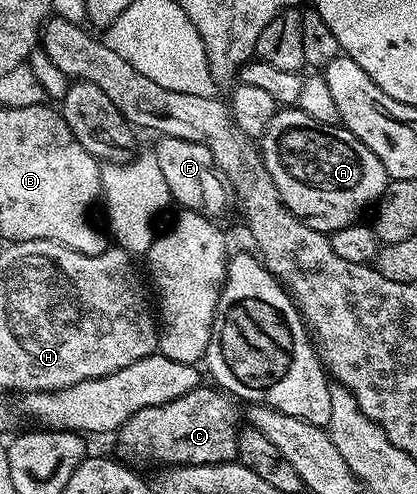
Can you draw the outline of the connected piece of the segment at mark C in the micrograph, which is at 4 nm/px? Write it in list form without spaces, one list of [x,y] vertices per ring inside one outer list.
[[[199,386],[188,390],[188,394],[180,394],[172,402],[164,402],[160,406],[148,406],[128,422],[124,422],[116,439],[130,452],[135,452],[142,460],[159,460],[162,466],[177,466],[180,464],[225,464],[233,461],[238,455],[238,433],[240,412],[234,409],[235,401],[227,393],[217,387]]]

